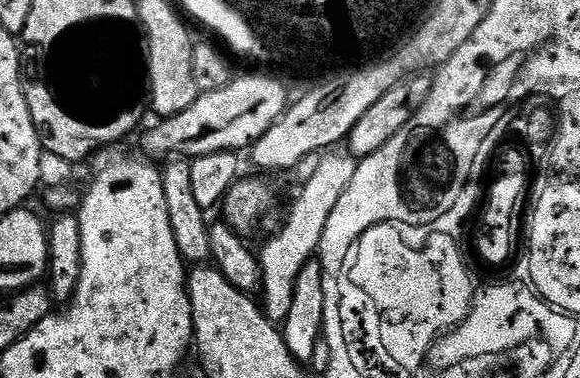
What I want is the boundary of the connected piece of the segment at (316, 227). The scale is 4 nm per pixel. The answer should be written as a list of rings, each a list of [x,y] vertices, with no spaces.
[[[333,151],[322,156],[313,174],[305,181],[301,194],[293,201],[289,214],[285,217],[285,226],[259,249],[261,265],[260,292],[265,292],[263,312],[270,321],[281,323],[291,308],[292,291],[298,273],[310,262],[321,248],[321,236],[327,227],[327,219],[331,211],[335,211],[335,203],[343,195],[345,188],[355,175],[358,162],[341,151]]]

